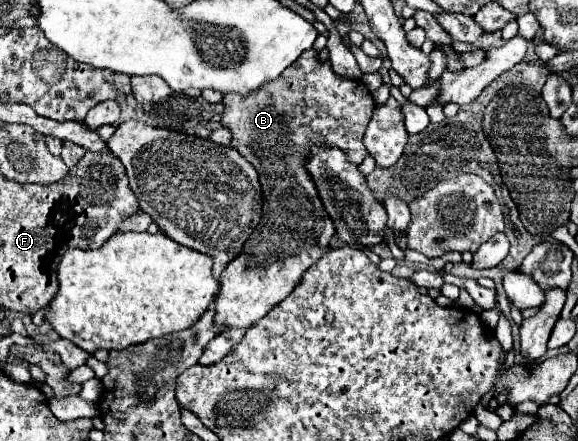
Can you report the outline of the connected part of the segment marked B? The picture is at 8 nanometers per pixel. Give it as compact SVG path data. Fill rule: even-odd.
M314 50L303 52L280 80L264 84L254 96L224 94L222 102L222 124L232 132L232 146L244 152L244 158L260 172L264 194L260 224L246 240L242 252L220 274L216 326L228 332L236 328L248 330L264 318L294 290L302 274L328 252L334 224L324 212L304 160L310 144L320 140L346 150L350 160L360 164L368 154L362 138L376 104L362 80L336 74L328 60L318 60Z

